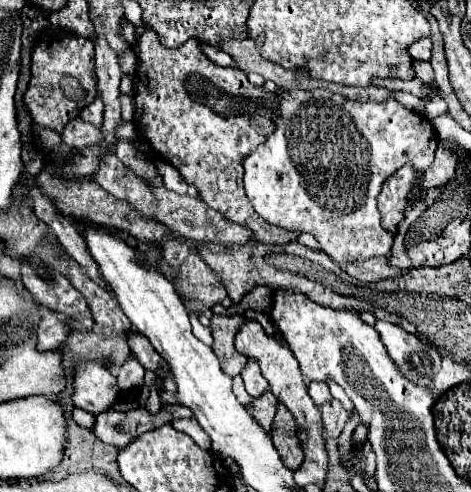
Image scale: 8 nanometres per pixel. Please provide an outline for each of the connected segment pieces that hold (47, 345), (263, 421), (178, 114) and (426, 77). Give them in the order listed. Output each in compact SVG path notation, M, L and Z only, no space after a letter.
M40 309L40 311L42 311L42 319L36 329L36 335L38 335L36 349L44 353L44 351L52 351L64 343L66 335L70 331L70 325L66 321L62 321L62 317L56 315L54 311L48 311L48 309Z
M266 391L258 399L254 399L250 405L246 405L246 411L250 411L252 419L268 433L276 413L276 405L278 405L278 399L270 391Z
M146 29L138 39L138 69L134 77L136 93L134 93L134 127L140 137L144 137L150 145L150 149L164 161L174 163L174 167L182 173L184 181L188 185L194 185L198 189L198 197L212 209L220 211L224 217L228 217L234 223L242 223L256 231L256 237L260 243L270 245L284 245L296 241L300 233L296 231L282 231L282 227L274 227L266 223L250 205L243 185L244 167L243 161L246 155L258 149L262 141L268 139L268 135L274 133L276 119L278 119L278 107L280 107L280 95L262 91L262 87L254 87L246 73L240 69L220 67L212 63L206 53L202 51L202 43L198 39L188 39L178 49L168 49L158 41L158 35L150 29Z
M412 61L412 67L414 67L414 77L418 77L420 81L424 81L424 83L432 83L434 81L434 71L432 71L430 63Z

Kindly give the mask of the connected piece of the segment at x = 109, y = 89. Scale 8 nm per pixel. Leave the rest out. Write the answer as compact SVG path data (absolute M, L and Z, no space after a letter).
M90 11L90 19L96 27L96 77L98 77L98 95L104 101L104 141L112 143L114 141L114 127L120 121L120 65L118 65L118 57L116 51L110 49L110 45L106 43L100 23L98 19L92 15Z

